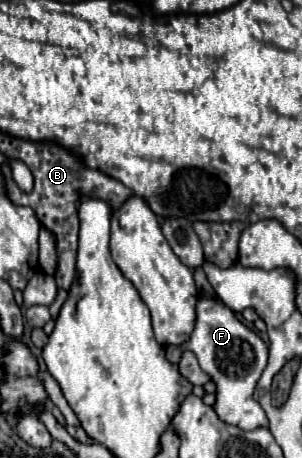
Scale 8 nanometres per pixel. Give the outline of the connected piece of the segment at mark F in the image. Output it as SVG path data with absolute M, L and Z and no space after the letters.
M201 296L197 300L197 322L189 340L179 346L167 346L165 358L177 364L183 350L195 352L201 370L215 382L217 390L213 408L225 424L237 426L241 430L255 430L269 426L265 410L253 398L257 380L267 364L267 344L253 330L243 326L229 308L225 308L219 300Z

